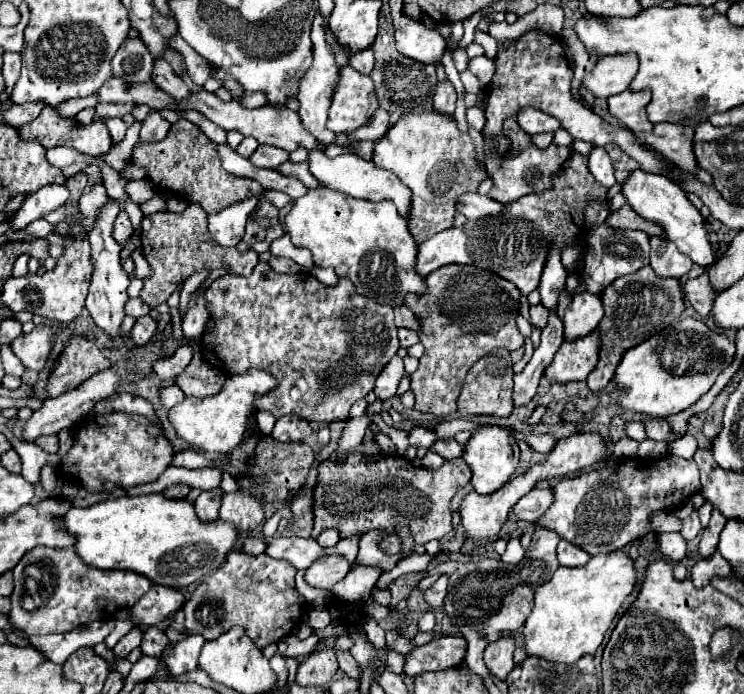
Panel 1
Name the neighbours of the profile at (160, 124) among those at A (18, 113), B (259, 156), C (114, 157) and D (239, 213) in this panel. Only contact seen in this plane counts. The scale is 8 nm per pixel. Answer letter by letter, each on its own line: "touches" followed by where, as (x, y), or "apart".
A: apart
B: apart
C: touches (139, 130)
D: apart

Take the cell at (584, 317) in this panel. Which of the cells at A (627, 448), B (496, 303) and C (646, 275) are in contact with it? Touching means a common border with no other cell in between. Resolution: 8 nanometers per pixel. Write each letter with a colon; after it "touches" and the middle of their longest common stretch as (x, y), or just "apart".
A: apart
B: apart
C: touches (603, 314)

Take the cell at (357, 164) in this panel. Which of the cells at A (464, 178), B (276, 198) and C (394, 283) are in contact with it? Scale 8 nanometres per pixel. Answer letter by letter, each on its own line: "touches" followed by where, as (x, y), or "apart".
A: touches (401, 181)
B: apart
C: touches (366, 199)

